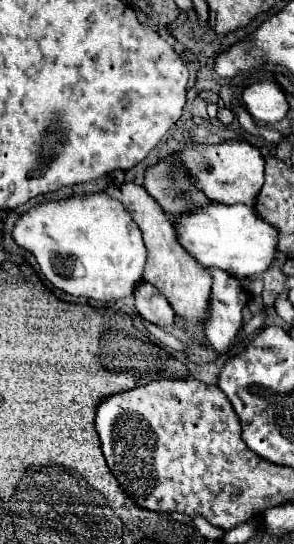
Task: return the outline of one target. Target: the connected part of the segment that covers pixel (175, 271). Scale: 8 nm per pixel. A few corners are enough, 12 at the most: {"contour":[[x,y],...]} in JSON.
{"contour":[[109,185],[143,231],[143,279],[205,347],[209,269],[141,185]]}

